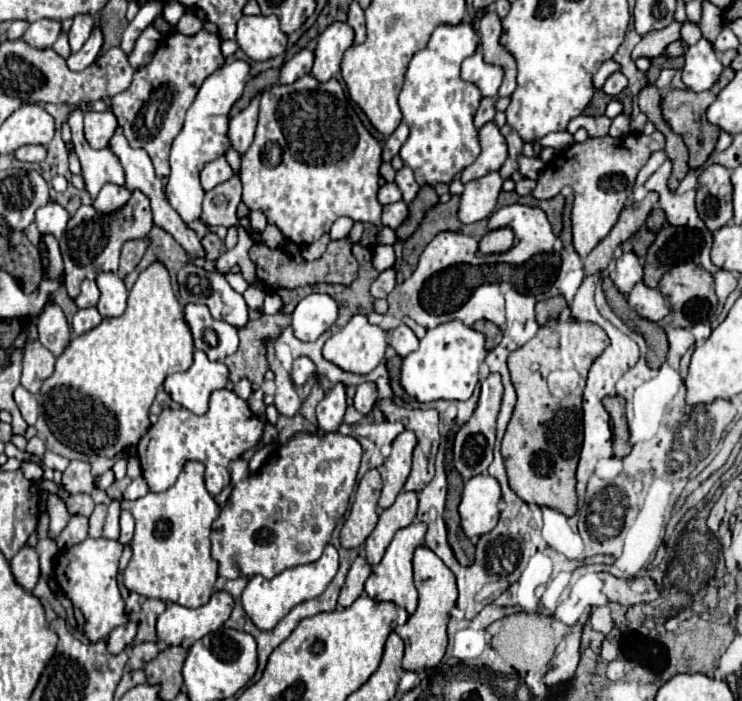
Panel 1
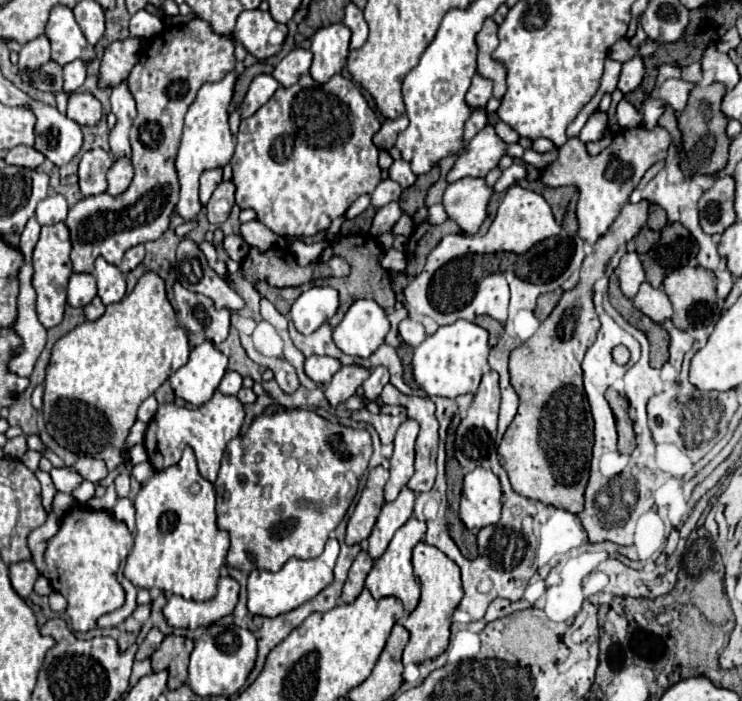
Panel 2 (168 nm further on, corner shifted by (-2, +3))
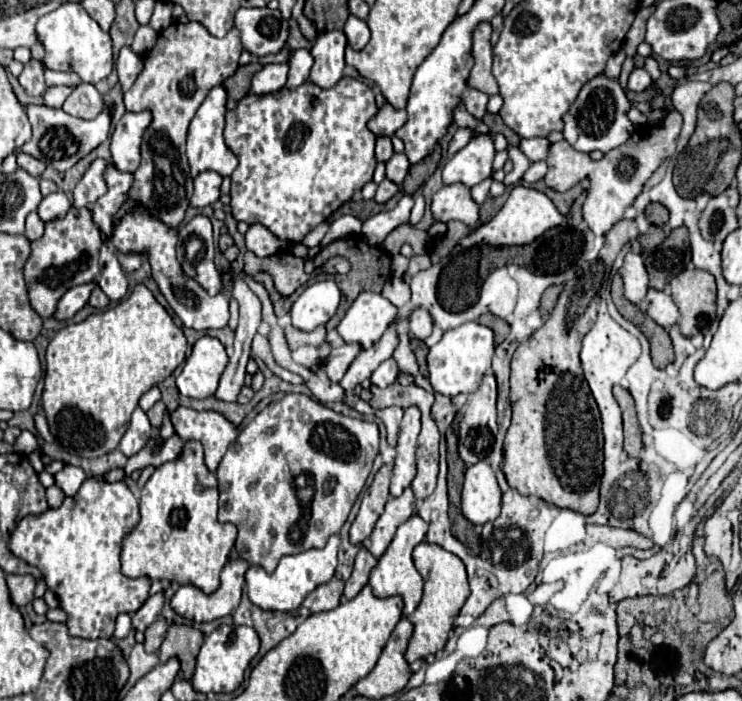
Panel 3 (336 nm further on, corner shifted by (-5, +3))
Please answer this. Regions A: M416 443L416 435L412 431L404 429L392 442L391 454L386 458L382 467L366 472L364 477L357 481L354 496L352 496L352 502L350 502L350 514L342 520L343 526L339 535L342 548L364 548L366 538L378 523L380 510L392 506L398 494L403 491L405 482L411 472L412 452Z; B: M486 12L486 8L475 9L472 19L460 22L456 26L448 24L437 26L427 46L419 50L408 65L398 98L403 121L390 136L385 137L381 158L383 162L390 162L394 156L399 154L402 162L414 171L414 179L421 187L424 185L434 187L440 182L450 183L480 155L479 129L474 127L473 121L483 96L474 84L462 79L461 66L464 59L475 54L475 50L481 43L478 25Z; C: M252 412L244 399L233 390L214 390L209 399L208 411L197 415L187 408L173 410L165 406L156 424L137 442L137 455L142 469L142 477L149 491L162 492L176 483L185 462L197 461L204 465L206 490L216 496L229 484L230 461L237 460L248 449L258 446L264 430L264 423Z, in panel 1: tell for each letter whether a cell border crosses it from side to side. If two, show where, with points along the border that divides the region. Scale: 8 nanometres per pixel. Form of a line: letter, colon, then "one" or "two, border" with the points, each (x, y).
A: two, border (379, 469), (382, 481), (377, 502), (379, 510)
B: two, border (404, 121), (408, 132), (407, 137), (398, 150), (399, 153)
C: one

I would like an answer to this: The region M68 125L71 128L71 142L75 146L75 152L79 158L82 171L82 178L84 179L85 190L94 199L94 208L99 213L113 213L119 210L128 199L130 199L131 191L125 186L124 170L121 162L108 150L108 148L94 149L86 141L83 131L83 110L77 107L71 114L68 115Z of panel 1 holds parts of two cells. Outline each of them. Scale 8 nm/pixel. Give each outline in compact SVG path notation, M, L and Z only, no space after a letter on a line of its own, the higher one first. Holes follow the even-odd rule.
M77 107L68 115L71 128L71 142L79 158L85 190L96 199L100 189L106 184L125 185L124 170L121 162L108 148L94 149L86 141L83 131L83 110Z
M109 183L100 189L100 193L94 199L93 205L99 213L113 213L124 206L130 196L131 191L127 186Z

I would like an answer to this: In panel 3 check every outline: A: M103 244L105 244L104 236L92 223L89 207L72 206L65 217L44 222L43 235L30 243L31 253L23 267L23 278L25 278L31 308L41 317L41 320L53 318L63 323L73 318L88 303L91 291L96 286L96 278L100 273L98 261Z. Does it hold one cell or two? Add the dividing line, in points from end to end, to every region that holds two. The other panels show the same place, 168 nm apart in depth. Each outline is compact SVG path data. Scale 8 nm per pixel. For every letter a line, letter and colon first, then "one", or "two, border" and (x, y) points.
A: two, border (95, 282), (85, 282), (71, 286), (56, 302), (52, 317)

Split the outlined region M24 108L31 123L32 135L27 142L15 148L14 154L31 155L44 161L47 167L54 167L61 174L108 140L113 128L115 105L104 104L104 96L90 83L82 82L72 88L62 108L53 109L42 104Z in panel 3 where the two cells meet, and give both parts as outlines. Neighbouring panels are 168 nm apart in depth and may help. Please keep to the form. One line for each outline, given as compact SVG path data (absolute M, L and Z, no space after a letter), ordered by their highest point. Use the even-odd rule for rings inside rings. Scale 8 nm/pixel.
M82 82L72 88L63 102L62 109L69 115L81 119L94 119L103 110L104 96L90 83Z
M104 104L103 110L94 119L81 119L67 114L62 108L53 109L41 105L28 105L24 107L31 123L32 135L30 139L16 147L14 154L23 153L44 161L46 166L52 166L55 170L64 174L73 165L84 159L96 147L102 145L110 138L112 132L112 116L115 110L114 104Z

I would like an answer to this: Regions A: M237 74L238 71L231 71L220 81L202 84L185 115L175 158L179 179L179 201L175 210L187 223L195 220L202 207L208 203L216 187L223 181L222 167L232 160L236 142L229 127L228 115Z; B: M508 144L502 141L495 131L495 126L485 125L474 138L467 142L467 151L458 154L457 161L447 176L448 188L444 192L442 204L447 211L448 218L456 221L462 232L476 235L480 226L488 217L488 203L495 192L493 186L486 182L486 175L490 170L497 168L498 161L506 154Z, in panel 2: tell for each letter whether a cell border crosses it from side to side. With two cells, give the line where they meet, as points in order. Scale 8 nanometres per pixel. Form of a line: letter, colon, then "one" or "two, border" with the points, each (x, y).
A: two, border (221, 168), (219, 166), (208, 168), (198, 177), (198, 197), (203, 206)
B: two, border (484, 178), (463, 177), (449, 184)

